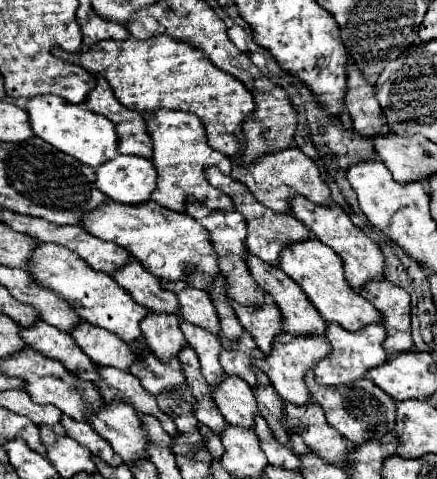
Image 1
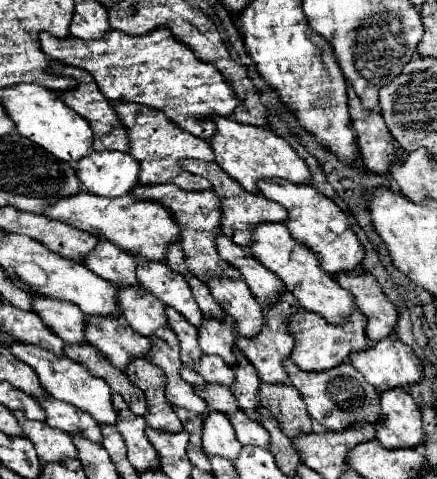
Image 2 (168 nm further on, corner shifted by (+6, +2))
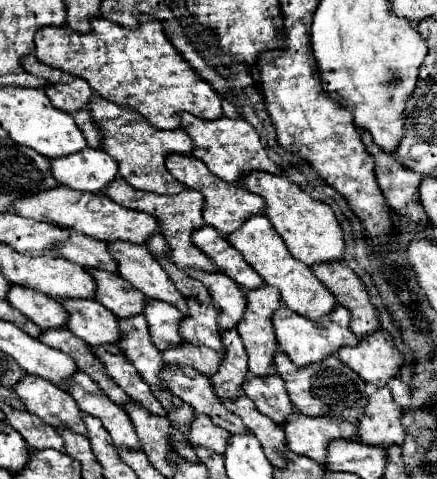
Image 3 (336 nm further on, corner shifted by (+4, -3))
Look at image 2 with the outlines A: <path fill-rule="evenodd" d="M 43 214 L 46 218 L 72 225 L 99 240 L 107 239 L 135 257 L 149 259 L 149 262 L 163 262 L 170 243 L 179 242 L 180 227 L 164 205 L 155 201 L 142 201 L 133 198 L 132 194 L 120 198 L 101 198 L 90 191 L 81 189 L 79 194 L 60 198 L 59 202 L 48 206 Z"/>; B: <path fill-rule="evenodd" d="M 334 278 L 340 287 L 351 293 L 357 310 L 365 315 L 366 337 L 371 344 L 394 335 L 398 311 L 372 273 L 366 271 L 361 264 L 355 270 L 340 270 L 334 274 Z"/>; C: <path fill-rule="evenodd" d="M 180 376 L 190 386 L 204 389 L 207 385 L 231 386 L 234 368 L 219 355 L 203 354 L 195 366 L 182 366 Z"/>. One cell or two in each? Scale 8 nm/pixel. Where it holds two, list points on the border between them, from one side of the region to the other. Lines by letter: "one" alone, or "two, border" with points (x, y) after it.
A: one
B: one
C: one

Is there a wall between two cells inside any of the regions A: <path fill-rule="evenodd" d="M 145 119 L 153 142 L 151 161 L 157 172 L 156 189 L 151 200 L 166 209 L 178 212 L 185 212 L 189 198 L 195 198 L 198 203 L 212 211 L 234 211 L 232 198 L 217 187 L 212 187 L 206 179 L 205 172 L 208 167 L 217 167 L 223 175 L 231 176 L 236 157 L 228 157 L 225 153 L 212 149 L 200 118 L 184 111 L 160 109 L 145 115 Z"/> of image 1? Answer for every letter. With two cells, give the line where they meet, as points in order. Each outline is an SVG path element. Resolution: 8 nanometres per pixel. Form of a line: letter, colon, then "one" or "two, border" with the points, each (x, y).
A: one

